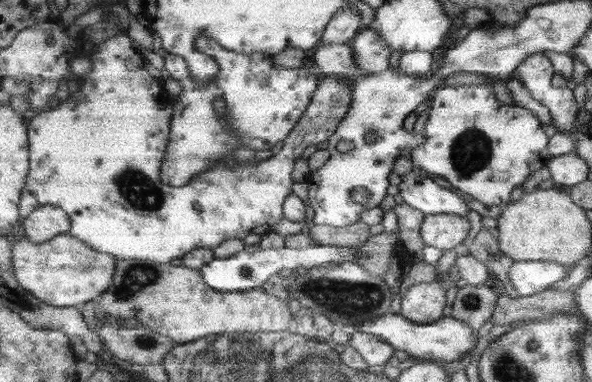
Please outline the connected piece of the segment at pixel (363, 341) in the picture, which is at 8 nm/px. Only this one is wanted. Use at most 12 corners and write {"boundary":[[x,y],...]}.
{"boundary":[[351,331],[348,342],[367,366],[385,366],[394,347]]}

